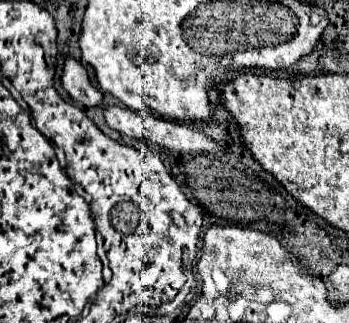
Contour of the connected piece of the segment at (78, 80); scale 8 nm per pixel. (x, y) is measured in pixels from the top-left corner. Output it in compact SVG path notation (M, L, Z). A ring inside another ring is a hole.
M67 58L61 74L61 84L69 92L69 96L83 104L85 108L89 106L101 106L103 104L103 94L91 86L87 70L73 58Z

